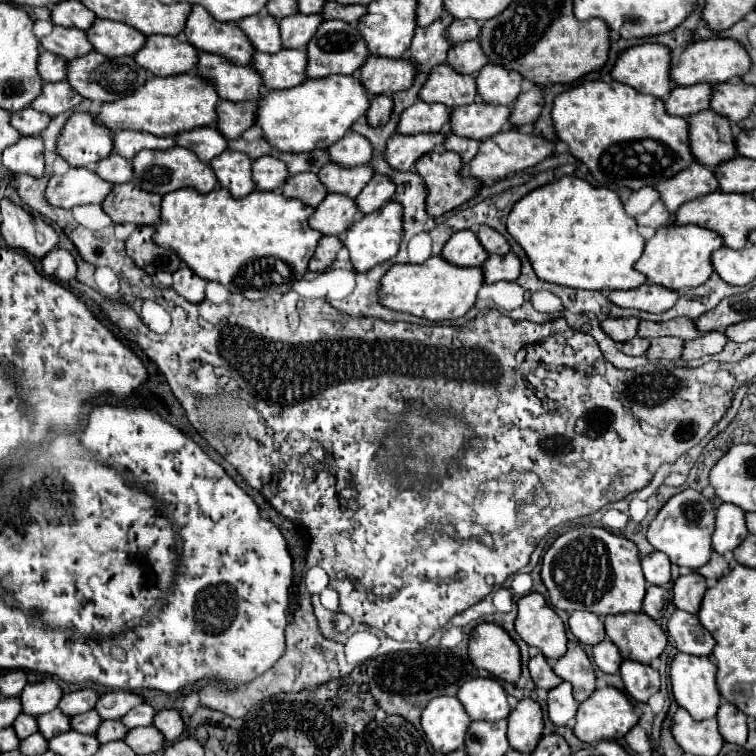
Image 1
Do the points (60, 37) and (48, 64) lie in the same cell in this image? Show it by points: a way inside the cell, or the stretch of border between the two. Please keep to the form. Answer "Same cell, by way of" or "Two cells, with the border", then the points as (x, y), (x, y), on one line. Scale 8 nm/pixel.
Two cells, with the border (41, 50), (52, 52), (54, 55), (57, 55), (58, 57), (61, 57), (62, 59), (68, 61)

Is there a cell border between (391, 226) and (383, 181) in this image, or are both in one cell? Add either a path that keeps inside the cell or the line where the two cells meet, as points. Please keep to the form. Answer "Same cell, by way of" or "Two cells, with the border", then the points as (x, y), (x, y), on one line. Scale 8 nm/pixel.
Two cells, with the border (359, 216), (363, 217), (371, 214), (371, 212), (376, 212), (379, 208), (383, 207), (385, 202), (390, 201)

